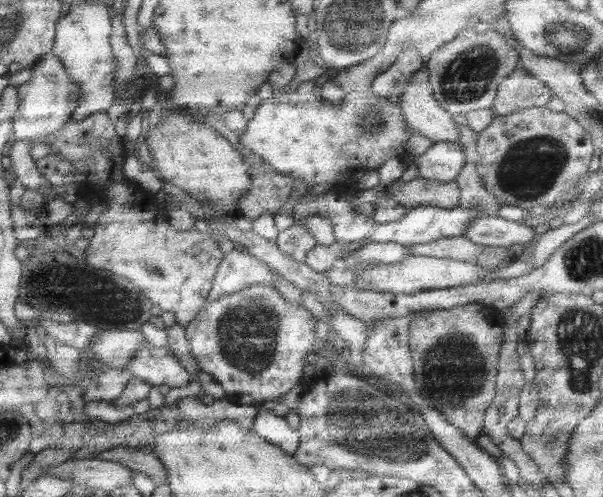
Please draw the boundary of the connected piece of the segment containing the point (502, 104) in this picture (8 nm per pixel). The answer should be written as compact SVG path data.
M518 67L500 83L490 109L496 116L505 116L534 106L545 106L552 97L551 89Z

